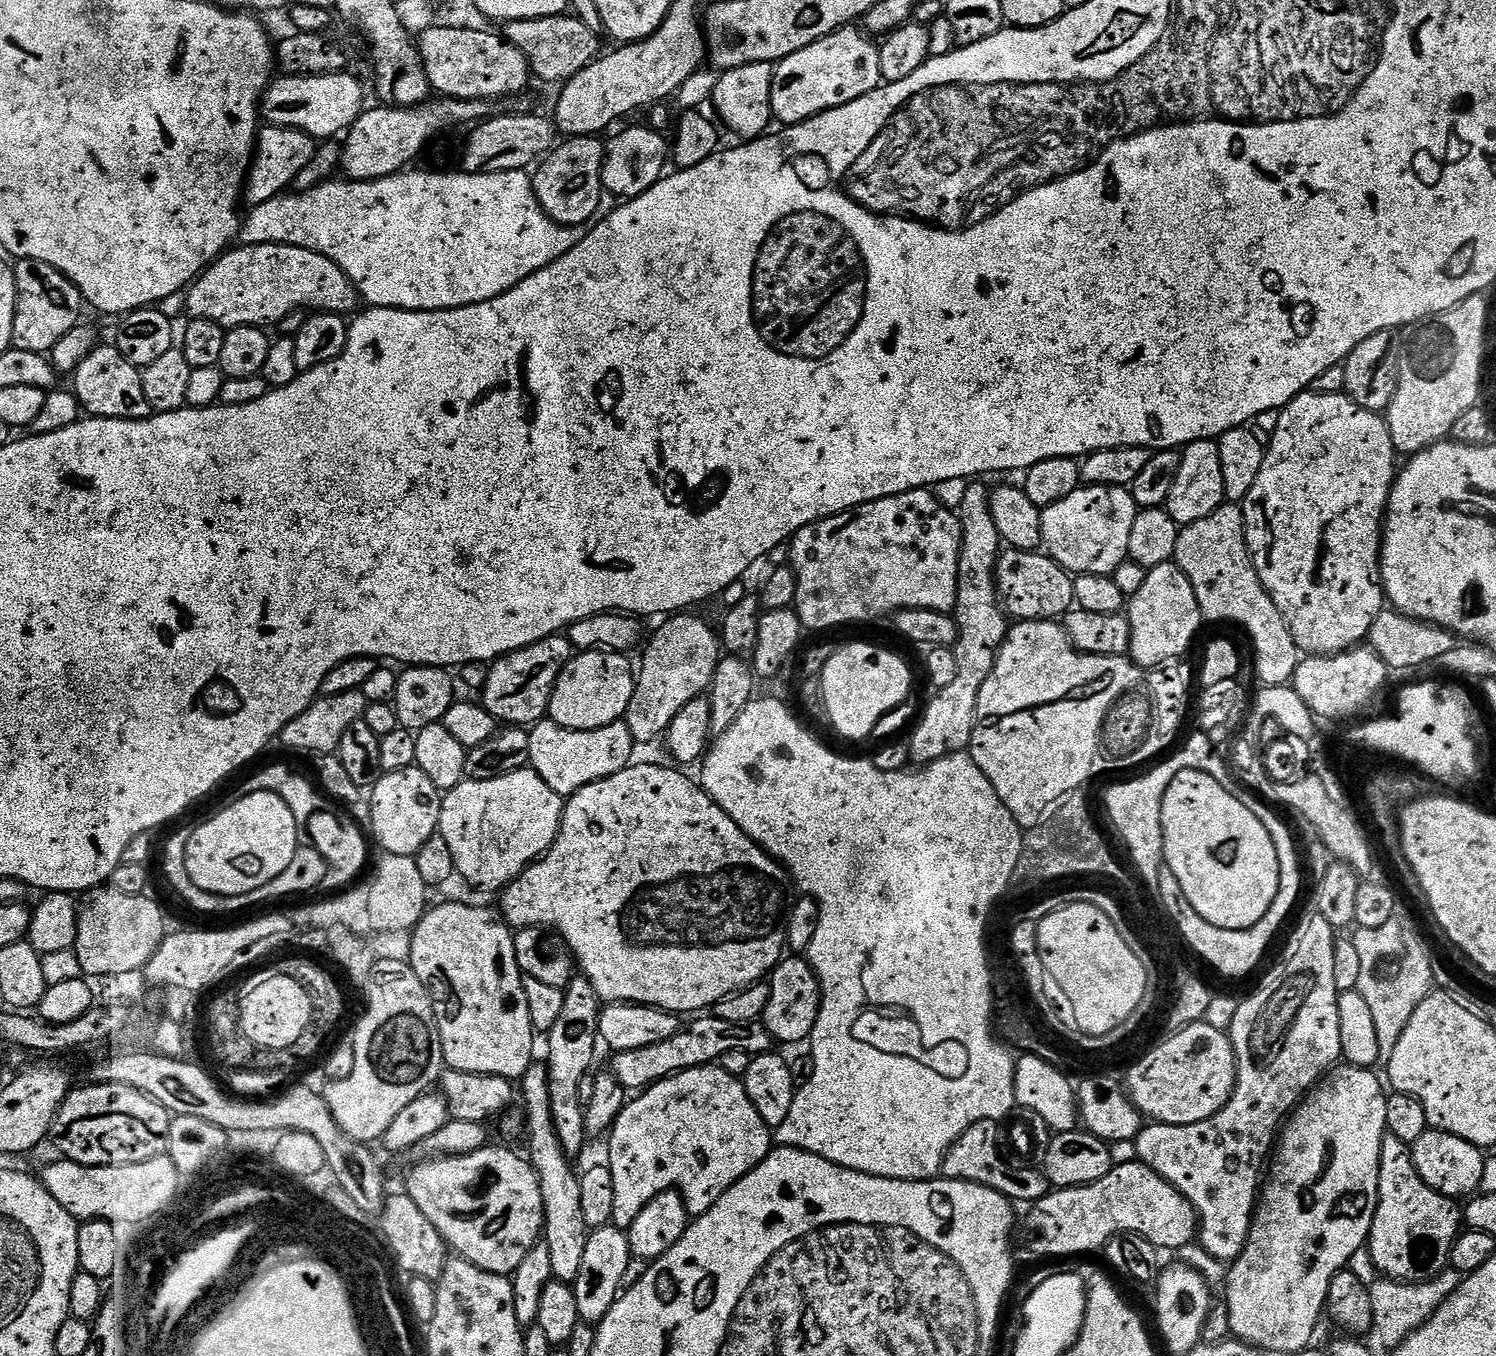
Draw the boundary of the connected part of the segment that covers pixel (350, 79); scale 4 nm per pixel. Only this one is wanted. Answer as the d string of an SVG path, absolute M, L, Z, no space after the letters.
M343 70L321 76L281 75L273 79L262 97L263 119L265 116L268 119L265 121L277 128L300 128L316 142L331 140L347 133L366 108L364 88L359 78L350 73Z

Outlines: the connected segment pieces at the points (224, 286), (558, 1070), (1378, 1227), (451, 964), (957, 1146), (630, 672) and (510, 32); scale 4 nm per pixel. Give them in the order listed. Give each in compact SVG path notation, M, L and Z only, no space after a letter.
M246 244L233 247L219 260L212 261L207 269L196 277L187 289L188 316L193 320L213 320L225 330L241 328L244 324L253 326L279 325L291 312L319 310L337 314L355 313L358 293L350 278L335 262L317 252L311 252L289 244Z
M580 992L574 993L573 996L572 993L566 994L563 998L561 1015L546 1034L548 1046L544 1063L548 1067L548 1077L550 1078L550 1106L553 1111L554 1128L558 1133L560 1143L562 1143L563 1152L571 1160L577 1159L576 1156L581 1154L585 1142L588 1142L588 1135L585 1130L585 1107L579 1097L579 1083L593 1069L591 1066L594 1062L599 1035L600 1001L594 994L587 995L583 996Z
M1385 1135L1382 1146L1380 1147L1380 1177L1378 1178L1378 1198L1376 1199L1376 1213L1374 1214L1374 1222L1372 1229L1368 1235L1366 1247L1372 1252L1373 1261L1376 1264L1377 1273L1381 1277L1389 1280L1401 1280L1403 1284L1417 1284L1420 1280L1429 1280L1438 1274L1442 1274L1444 1269L1449 1267L1452 1258L1452 1247L1454 1242L1459 1238L1462 1231L1462 1208L1459 1203L1451 1196L1444 1196L1441 1192L1435 1192L1430 1186L1426 1186L1426 1182L1422 1182L1422 1178L1418 1174L1418 1170L1412 1161L1412 1150L1409 1145L1402 1142L1402 1138L1394 1138Z
M472 904L429 907L410 932L410 963L414 974L422 978L432 996L432 1009L440 1031L445 1065L454 1072L494 1074L516 1082L534 1062L534 1029L530 1022L530 1005L526 1003L525 975L516 961L516 937L501 913L492 908L475 908Z
M994 1120L974 1122L974 1126L970 1126L970 1130L966 1130L966 1134L962 1134L962 1138L954 1142L954 1146L950 1146L942 1162L942 1176L945 1180L965 1180L981 1184L1013 1202L1035 1202L1050 1190L1048 1177L1043 1171L1032 1166L1013 1166L1005 1159L998 1139L998 1124Z
M580 652L573 655L561 670L558 682L550 694L547 719L570 730L598 730L602 726L610 726L615 720L623 720L628 713L630 698L634 698L637 678L633 661L631 664L628 659L622 652Z
M572 14L543 16L540 19L518 19L507 21L502 34L514 47L522 50L528 59L531 73L544 82L566 82L574 74L580 73L586 65L599 55L598 38L594 28Z

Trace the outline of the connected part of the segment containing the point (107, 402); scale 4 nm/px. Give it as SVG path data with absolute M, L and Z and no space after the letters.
M97 346L76 367L74 391L80 399L80 407L89 417L102 420L144 420L153 415L150 402L142 390L141 369L135 368L115 346Z

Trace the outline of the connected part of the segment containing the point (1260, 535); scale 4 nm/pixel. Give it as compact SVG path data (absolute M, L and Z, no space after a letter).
M1311 390L1302 392L1286 407L1279 409L1276 418L1276 428L1271 429L1272 440L1264 449L1262 470L1258 470L1258 478L1254 481L1254 486L1250 486L1250 494L1246 494L1242 502L1244 537L1258 578L1270 594L1274 606L1278 606L1301 653L1313 656L1334 656L1338 652L1346 652L1350 648L1363 645L1369 639L1374 620L1386 608L1384 585L1380 579L1380 546L1382 525L1388 511L1388 495L1392 492L1392 484L1396 480L1398 471L1398 463L1396 464L1398 453L1390 438L1387 419L1379 412L1362 410L1362 406L1358 406L1358 402L1351 400L1347 394L1322 394Z

